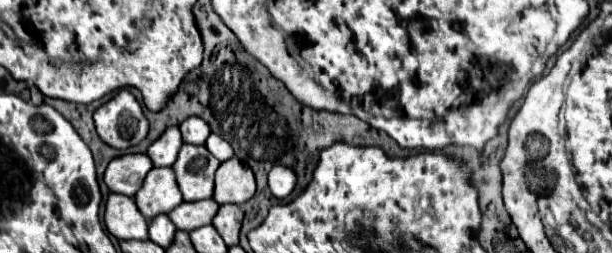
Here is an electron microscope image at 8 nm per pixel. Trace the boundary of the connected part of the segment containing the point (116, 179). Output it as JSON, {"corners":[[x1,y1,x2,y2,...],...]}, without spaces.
{"corners":[[123,154,109,162,103,180,111,192,135,196,151,168,153,162,147,154]]}

